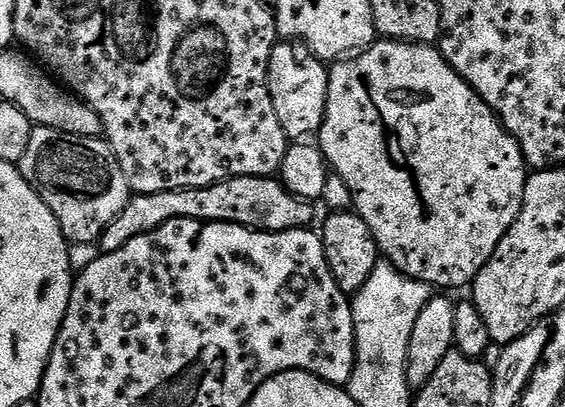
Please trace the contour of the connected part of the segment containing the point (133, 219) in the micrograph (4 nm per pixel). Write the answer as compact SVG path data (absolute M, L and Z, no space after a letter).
M232 177L201 189L138 193L129 196L123 211L100 234L98 246L101 253L113 253L130 243L130 239L146 235L174 219L194 219L201 223L221 221L254 229L257 233L285 233L309 228L313 224L312 209L313 202L294 196L276 177Z

